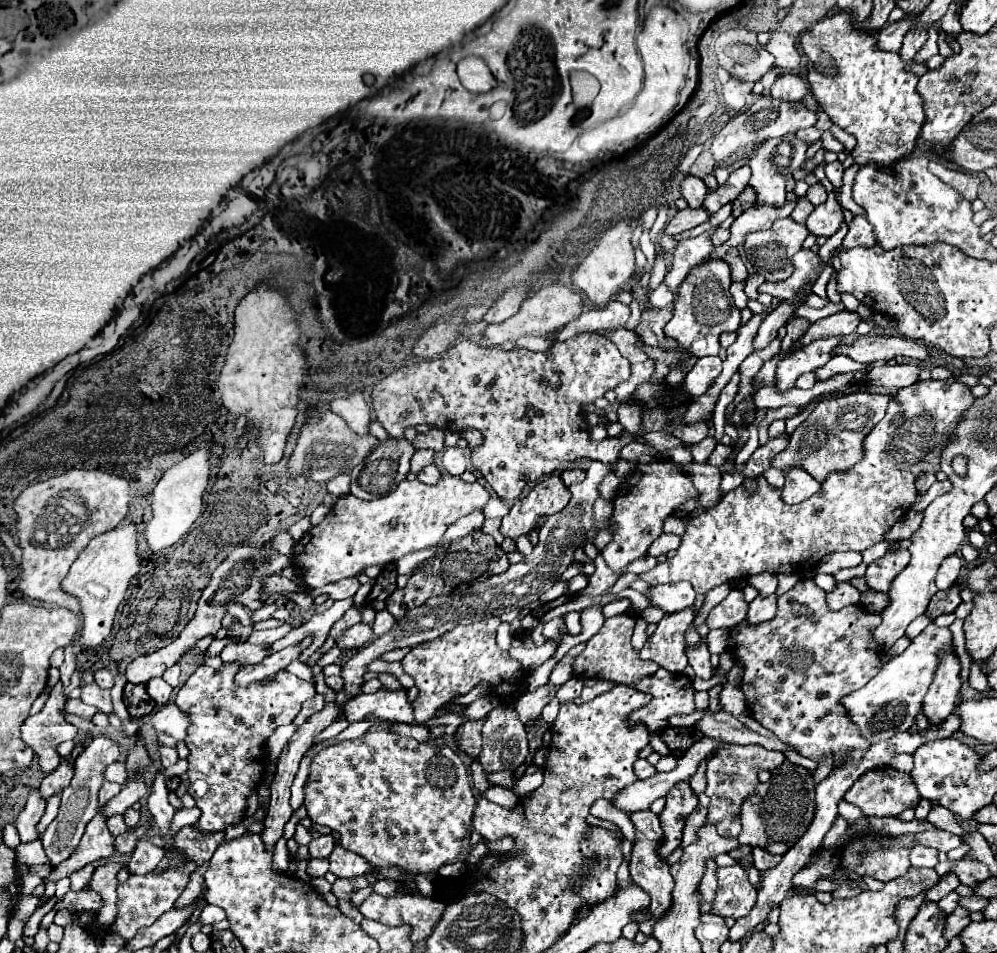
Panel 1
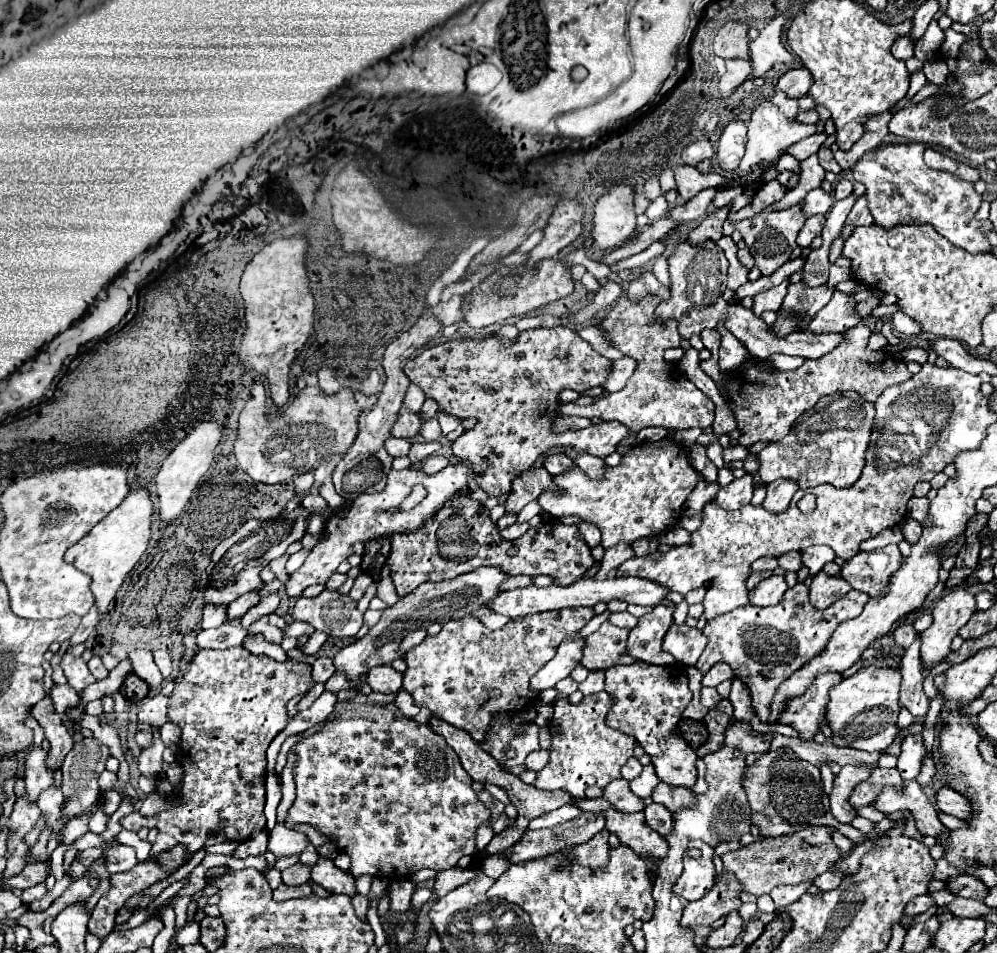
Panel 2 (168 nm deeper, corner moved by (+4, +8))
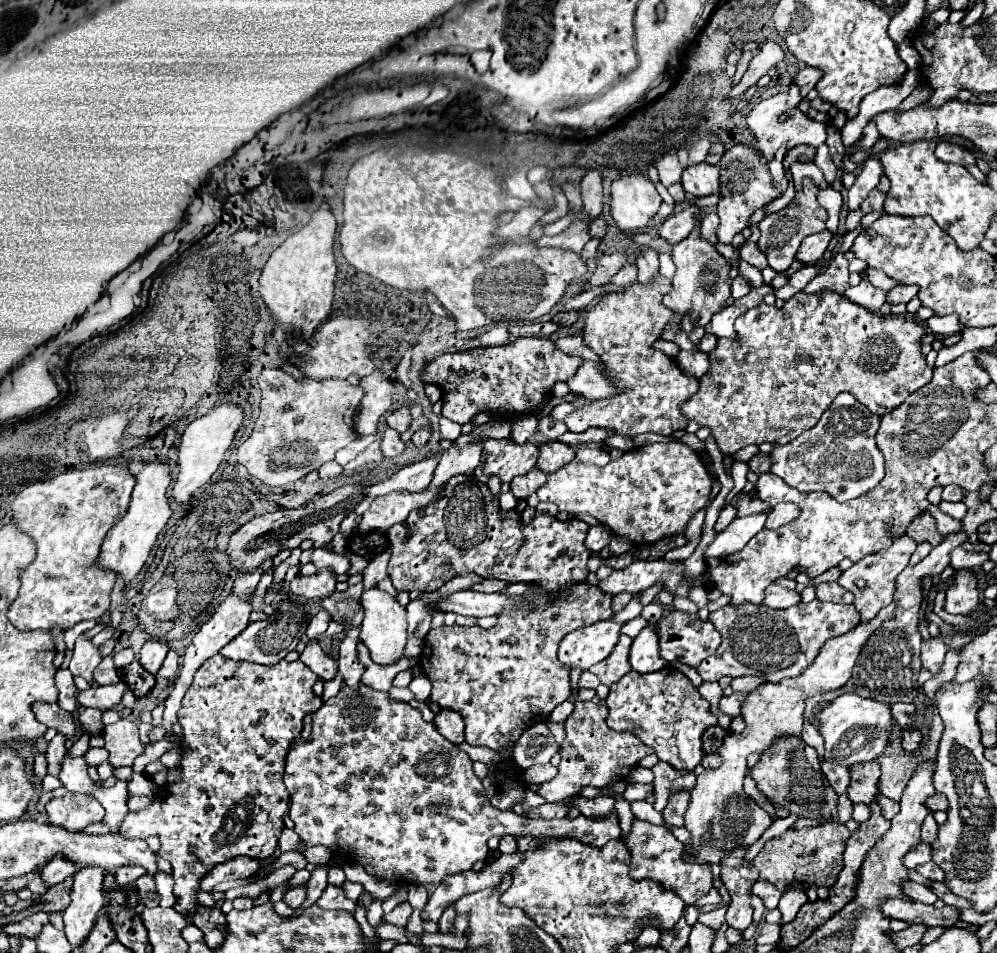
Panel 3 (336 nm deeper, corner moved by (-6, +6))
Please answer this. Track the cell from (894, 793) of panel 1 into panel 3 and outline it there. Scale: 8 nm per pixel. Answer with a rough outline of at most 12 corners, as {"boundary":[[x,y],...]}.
{"boundary":[[876,762],[850,768],[848,796],[872,804],[878,794]]}

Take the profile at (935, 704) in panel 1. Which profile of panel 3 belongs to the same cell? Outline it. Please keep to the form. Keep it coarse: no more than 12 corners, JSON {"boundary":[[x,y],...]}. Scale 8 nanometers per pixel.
{"boundary":[[958,570],[946,592],[948,614],[980,610],[978,582],[970,570]]}

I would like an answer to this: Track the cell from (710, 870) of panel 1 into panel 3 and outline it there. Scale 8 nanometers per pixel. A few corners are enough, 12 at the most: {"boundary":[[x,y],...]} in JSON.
{"boundary":[[634,820],[632,878],[654,878],[688,906],[714,886],[710,864],[684,864],[666,826]]}

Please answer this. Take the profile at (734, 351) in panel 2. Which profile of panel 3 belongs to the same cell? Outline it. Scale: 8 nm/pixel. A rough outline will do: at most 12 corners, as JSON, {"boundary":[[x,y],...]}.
{"boundary":[[752,288],[716,312],[706,332],[736,340],[734,320],[774,288]]}

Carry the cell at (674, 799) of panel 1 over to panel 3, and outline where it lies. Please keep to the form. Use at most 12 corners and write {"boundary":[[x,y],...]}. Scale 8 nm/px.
{"boundary":[[676,668],[628,672],[606,718],[678,772],[702,762],[708,702]]}

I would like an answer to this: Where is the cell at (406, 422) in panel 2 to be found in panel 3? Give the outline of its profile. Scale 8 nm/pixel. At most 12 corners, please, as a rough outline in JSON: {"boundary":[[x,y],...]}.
{"boundary":[[408,406],[388,416],[388,426],[404,434],[412,416]]}

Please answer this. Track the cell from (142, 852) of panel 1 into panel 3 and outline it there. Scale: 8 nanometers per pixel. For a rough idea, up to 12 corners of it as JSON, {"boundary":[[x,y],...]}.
{"boundary":[[120,866],[114,874],[120,886],[144,876],[140,866]]}

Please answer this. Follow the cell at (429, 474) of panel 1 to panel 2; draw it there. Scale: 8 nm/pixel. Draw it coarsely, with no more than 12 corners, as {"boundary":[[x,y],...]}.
{"boundary":[[414,442],[408,458],[412,464],[436,454],[438,442]]}

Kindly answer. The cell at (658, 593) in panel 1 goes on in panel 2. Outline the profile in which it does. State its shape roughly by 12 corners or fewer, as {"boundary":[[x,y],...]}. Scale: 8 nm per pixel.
{"boundary":[[580,578],[500,592],[506,618],[626,600],[656,606],[668,590],[642,578]]}

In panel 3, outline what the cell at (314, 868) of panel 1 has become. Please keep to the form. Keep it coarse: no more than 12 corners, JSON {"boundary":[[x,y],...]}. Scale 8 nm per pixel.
{"boundary":[[306,884],[290,888],[284,902],[292,908],[304,902]]}

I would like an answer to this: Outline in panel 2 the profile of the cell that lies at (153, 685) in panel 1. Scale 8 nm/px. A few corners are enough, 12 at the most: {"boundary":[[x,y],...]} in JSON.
{"boundary":[[150,650],[128,654],[134,674],[150,686],[162,684],[162,674]]}

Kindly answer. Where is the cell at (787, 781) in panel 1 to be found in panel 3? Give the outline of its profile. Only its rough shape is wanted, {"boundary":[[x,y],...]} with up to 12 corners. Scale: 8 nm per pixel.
{"boundary":[[780,738],[750,768],[790,814],[838,820],[838,794],[816,750]]}

